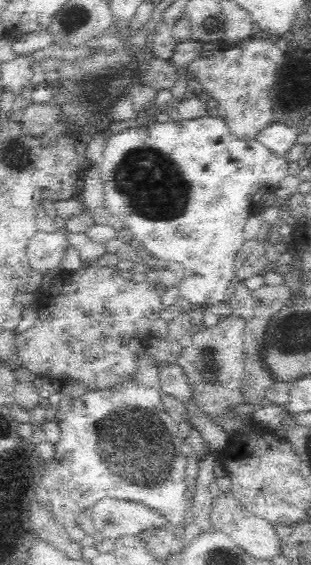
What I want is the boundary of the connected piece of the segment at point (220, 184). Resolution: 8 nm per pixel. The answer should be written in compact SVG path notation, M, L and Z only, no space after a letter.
M202 116L194 120L178 119L176 122L165 119L160 123L154 123L150 126L143 126L133 129L121 131L112 135L105 143L103 160L98 165L99 176L103 181L103 196L108 212L113 216L114 221L119 225L127 228L131 233L136 244L144 247L144 250L154 258L162 261L172 261L182 266L184 277L179 284L180 297L183 297L193 307L206 307L217 305L230 301L234 298L235 290L239 285L236 273L234 273L233 265L234 257L242 245L245 244L244 229L251 214L258 212L258 208L262 206L263 197L272 196L273 192L278 188L279 182L286 177L287 167L286 160L275 156L271 150L260 144L257 139L240 140L234 136L226 126L224 120L220 117Z

